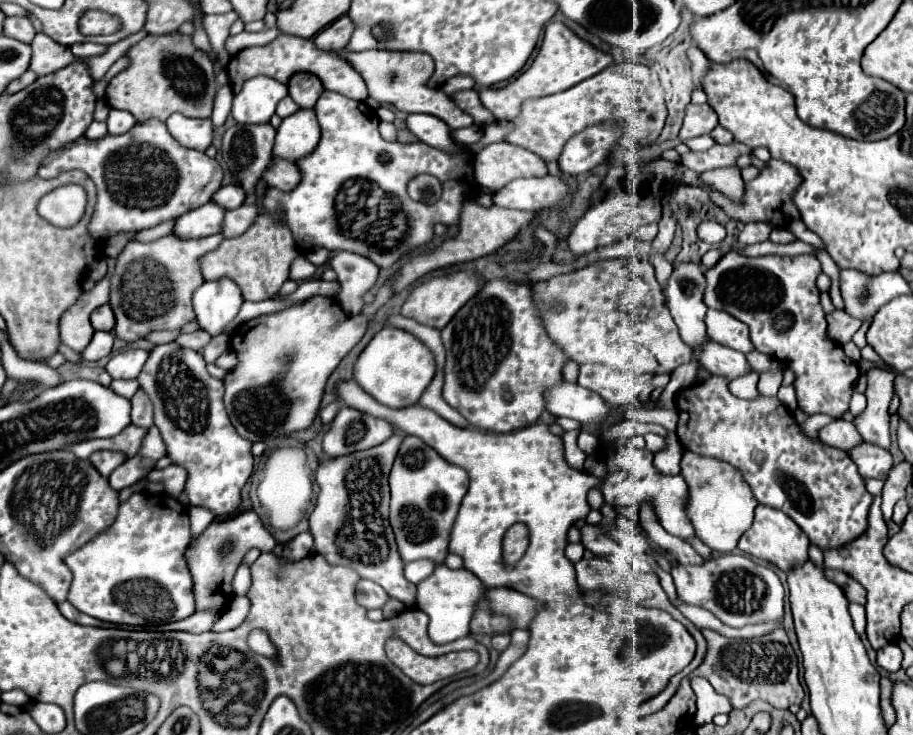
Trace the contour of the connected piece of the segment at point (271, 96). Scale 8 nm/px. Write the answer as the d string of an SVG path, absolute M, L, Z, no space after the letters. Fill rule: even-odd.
M255 76L247 80L239 94L233 98L233 118L239 124L269 122L281 98L287 96L287 86L269 76Z

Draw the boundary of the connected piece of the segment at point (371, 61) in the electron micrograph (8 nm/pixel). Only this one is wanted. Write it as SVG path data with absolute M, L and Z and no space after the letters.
M363 50L362 52L339 52L365 80L369 96L379 104L393 104L403 112L423 112L433 114L449 124L451 130L467 128L473 124L471 116L457 108L457 104L441 90L429 88L427 80L433 74L433 58L421 52L389 52L389 50Z

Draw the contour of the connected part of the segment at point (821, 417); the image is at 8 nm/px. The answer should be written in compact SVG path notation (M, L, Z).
M817 414L817 416L809 416L803 424L801 424L801 432L805 432L811 440L819 440L819 428L827 426L829 422L833 422L833 418L825 416L825 414Z

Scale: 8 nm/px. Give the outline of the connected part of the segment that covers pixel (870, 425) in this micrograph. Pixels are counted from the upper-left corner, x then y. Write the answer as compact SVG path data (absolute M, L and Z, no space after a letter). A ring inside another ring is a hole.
M875 370L875 376L867 376L867 408L861 416L855 418L855 426L865 442L877 444L885 450L891 446L889 436L889 402L893 398L893 380L895 374L889 370Z

